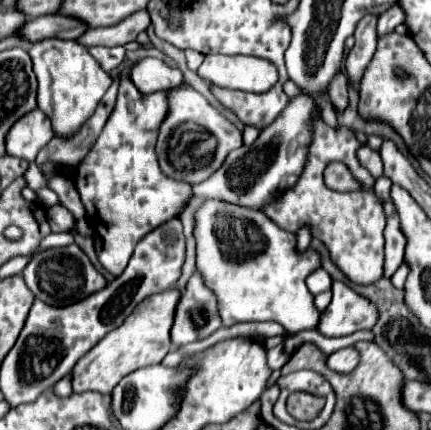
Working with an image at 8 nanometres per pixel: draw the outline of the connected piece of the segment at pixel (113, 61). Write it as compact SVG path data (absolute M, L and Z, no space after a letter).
M94 46L94 48L88 48L88 52L96 58L96 62L102 66L104 72L112 72L114 68L118 68L122 64L126 50L122 46L114 46L114 48Z

